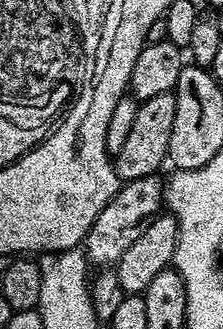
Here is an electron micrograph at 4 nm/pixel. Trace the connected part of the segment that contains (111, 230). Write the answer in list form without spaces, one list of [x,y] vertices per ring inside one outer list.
[[[158,175],[140,177],[131,183],[123,182],[121,186],[119,186],[118,192],[112,197],[112,201],[108,201],[108,205],[104,205],[104,209],[102,209],[96,217],[92,229],[86,234],[84,254],[87,260],[89,260],[93,266],[95,263],[95,268],[98,269],[113,268],[124,257],[124,253],[131,247],[132,241],[139,239],[140,233],[144,233],[146,226],[154,220],[155,215],[163,210],[163,207],[164,183]]]

